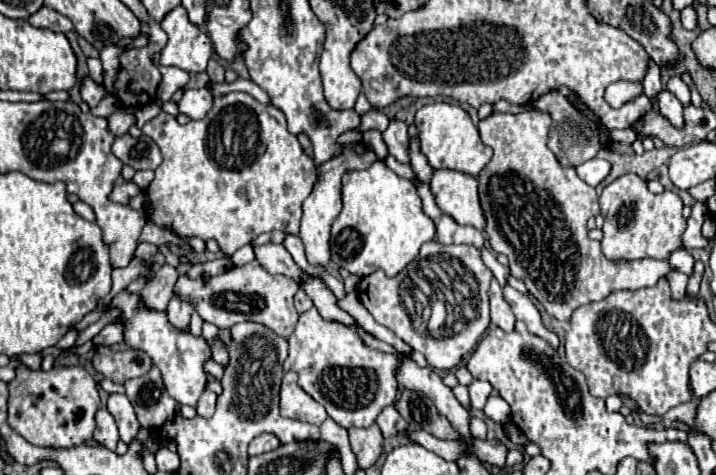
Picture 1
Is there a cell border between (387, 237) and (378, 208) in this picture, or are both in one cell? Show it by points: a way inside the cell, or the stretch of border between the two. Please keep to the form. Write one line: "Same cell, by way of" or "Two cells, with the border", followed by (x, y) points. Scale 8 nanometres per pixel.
Same cell, by way of (382, 223)

